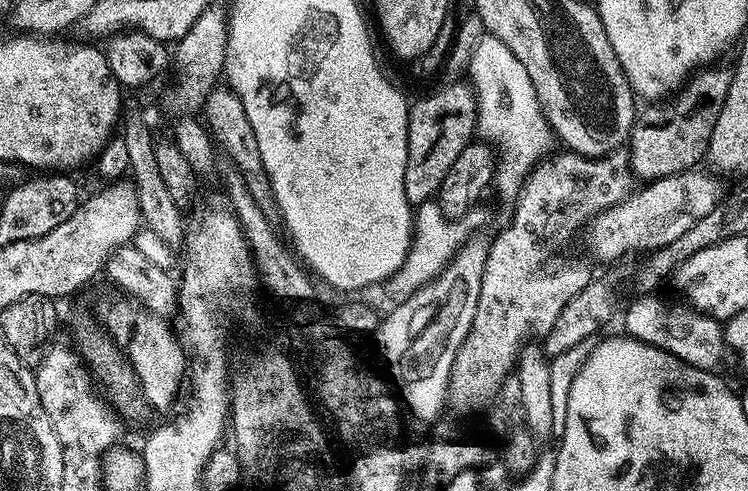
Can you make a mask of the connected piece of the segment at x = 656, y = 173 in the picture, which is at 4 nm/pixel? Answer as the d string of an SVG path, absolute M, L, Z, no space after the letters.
M704 70L693 75L684 87L679 89L678 95L671 102L660 102L655 106L648 106L645 112L643 109L637 115L636 120L632 123L632 132L626 141L626 157L632 168L632 175L637 181L651 182L679 172L693 171L699 165L696 163L707 157L710 134L714 134L714 122L718 122L718 114L722 114L722 102L726 102L726 90L732 81L731 71L708 71L712 70Z

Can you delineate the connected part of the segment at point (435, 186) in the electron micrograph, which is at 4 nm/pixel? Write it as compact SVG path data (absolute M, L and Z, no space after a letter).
M467 83L444 84L440 86L437 92L432 92L429 96L421 98L417 104L413 103L408 110L408 157L406 158L406 198L408 203L415 206L424 204L427 200L433 199L439 193L442 182L446 178L446 174L450 174L450 166L454 166L454 158L458 158L458 154L462 154L462 150L466 150L466 146L473 143L474 137L477 135L476 130L476 94L475 91Z

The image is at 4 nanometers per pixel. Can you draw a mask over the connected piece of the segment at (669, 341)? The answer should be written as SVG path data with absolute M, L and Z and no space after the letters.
M640 296L640 299L631 304L626 316L625 331L633 339L666 350L690 366L716 372L724 360L724 350L726 351L721 321L713 320L712 317L687 307L670 309L654 297L656 296Z

